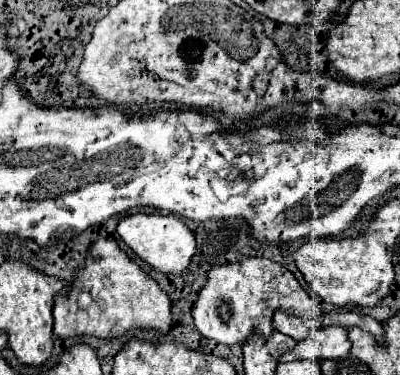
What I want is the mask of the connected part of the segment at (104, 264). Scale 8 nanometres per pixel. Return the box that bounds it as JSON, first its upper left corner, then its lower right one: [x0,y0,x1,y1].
[53,238,171,342]

